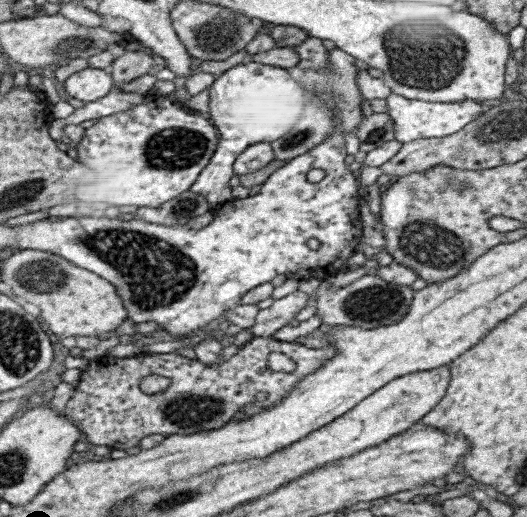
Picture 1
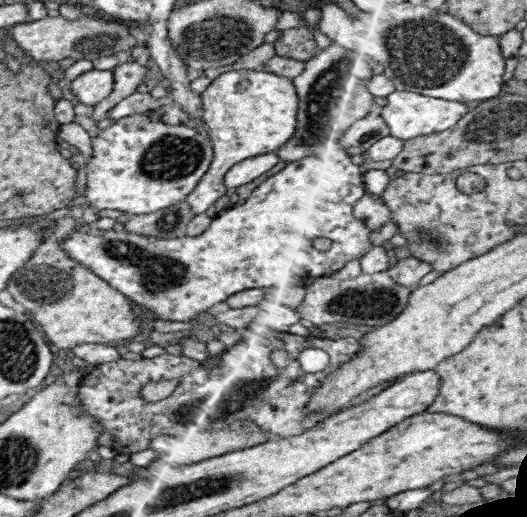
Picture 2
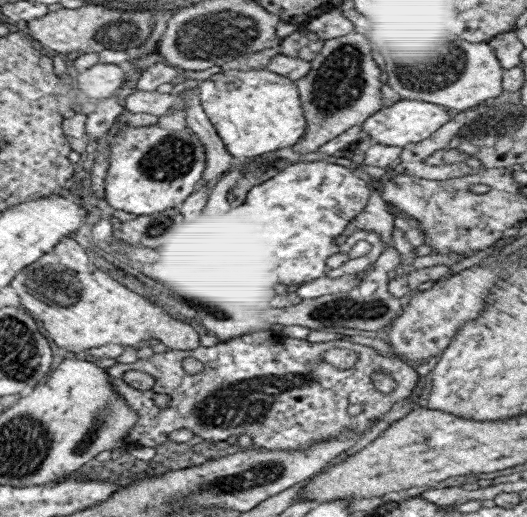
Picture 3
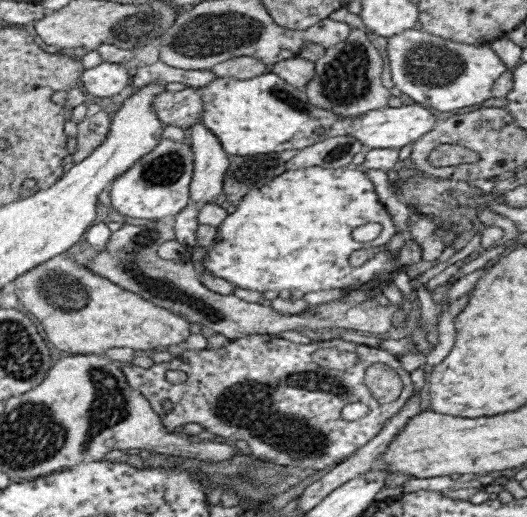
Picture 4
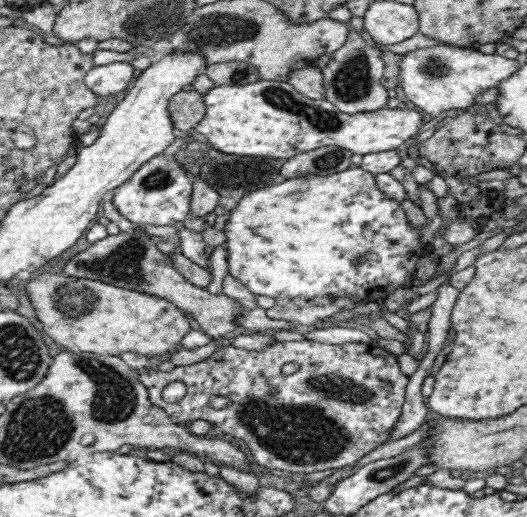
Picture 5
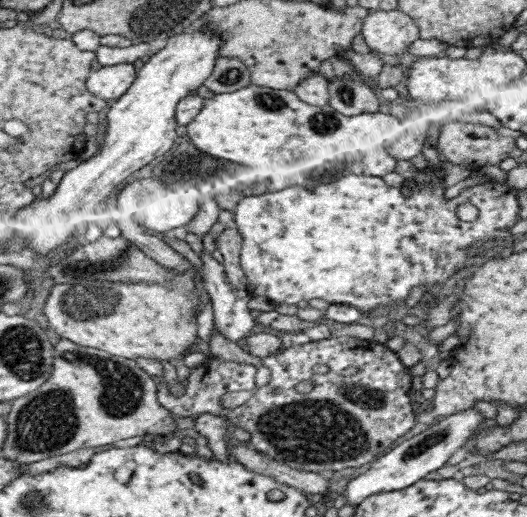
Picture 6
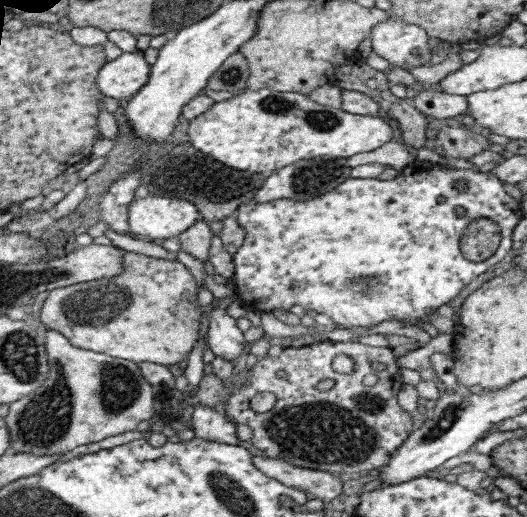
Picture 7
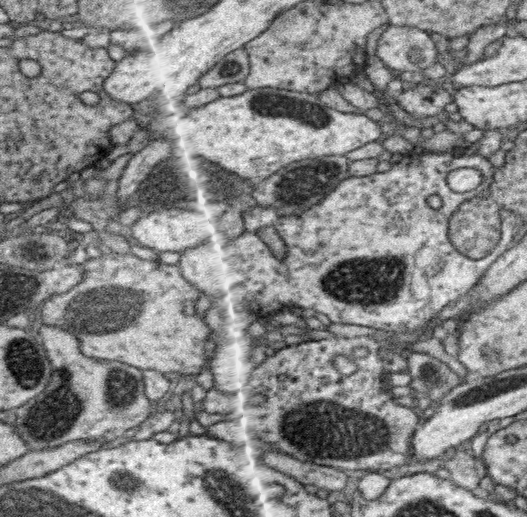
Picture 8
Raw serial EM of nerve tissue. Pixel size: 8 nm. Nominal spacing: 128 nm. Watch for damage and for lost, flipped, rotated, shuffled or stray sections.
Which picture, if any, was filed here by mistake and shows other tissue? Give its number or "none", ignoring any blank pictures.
none

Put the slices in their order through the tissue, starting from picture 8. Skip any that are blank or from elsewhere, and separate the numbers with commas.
8, 7, 6, 5, 4, 3, 2, 1

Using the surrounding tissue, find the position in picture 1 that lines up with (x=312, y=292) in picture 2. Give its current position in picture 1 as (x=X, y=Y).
(x=310, y=296)

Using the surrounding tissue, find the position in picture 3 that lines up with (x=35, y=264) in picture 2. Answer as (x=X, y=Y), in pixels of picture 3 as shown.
(x=37, y=260)

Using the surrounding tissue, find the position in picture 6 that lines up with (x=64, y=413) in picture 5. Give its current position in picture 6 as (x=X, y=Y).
(x=68, y=412)

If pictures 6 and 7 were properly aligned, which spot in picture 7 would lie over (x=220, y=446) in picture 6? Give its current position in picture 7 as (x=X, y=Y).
(x=216, y=447)

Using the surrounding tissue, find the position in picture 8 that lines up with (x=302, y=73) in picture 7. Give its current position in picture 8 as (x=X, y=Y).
(x=301, y=68)

